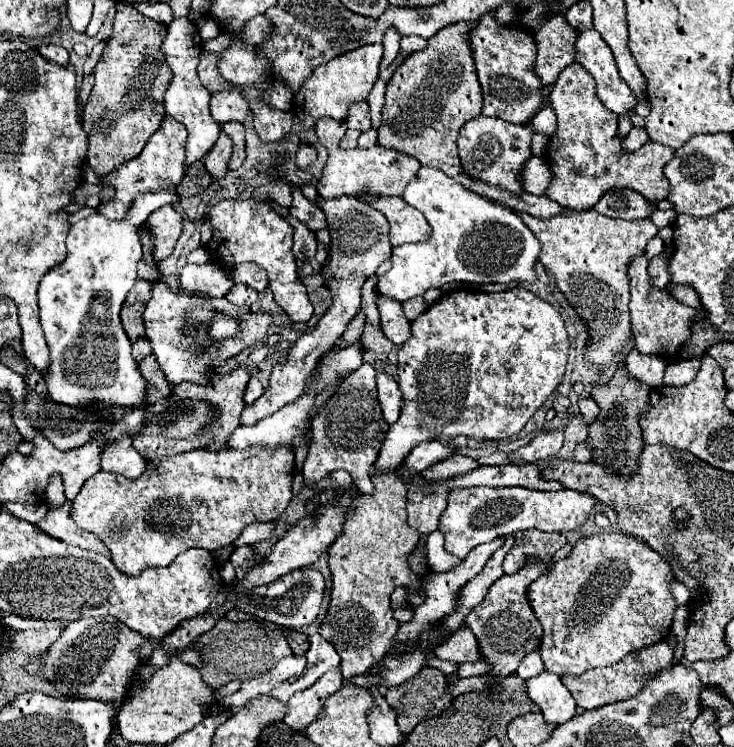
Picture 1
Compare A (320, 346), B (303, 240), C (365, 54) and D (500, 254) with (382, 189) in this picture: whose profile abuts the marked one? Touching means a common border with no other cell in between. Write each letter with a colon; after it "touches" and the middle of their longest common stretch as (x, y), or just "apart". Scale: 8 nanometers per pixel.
A: touches (340, 196)
B: apart
C: touches (328, 117)
D: touches (411, 180)

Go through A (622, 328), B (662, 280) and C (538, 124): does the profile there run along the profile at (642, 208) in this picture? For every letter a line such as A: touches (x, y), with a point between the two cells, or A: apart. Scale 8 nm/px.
A: touches (618, 218)
B: apart
C: apart

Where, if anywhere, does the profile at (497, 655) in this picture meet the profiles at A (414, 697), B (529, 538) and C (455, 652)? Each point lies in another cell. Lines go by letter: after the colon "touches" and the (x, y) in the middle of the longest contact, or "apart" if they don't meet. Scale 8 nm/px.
A: touches (448, 689)
B: touches (524, 566)
C: touches (475, 638)

